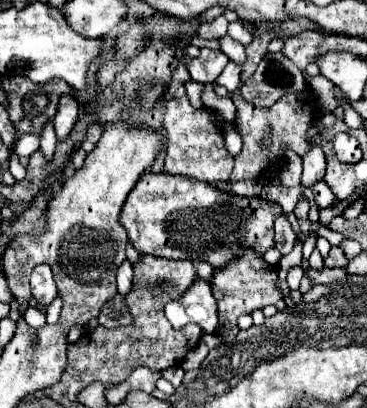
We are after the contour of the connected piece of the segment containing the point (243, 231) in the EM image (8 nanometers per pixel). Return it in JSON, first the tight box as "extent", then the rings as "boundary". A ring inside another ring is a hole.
{"extent":[121,172,283,270],"boundary":[[[145,172],[125,200],[121,224],[125,226],[131,244],[141,254],[155,254],[171,260],[201,260],[221,270],[245,250],[263,254],[273,248],[273,224],[281,214],[283,210],[277,202],[259,196],[247,198],[233,192],[221,192],[219,188],[189,176]],[[229,234],[237,234],[237,238],[229,242]]]}

